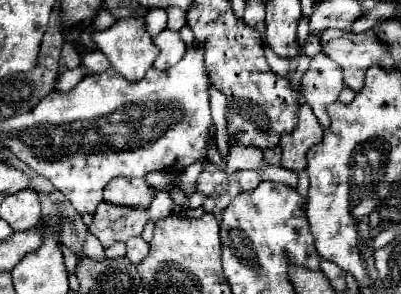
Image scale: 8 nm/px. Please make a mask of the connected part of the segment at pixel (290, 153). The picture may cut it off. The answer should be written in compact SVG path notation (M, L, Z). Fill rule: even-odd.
M304 102L298 112L298 126L290 134L282 134L282 166L294 172L306 168L306 152L322 140L322 126L312 114L310 106Z

